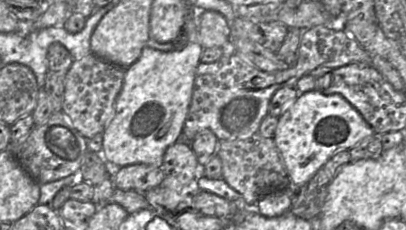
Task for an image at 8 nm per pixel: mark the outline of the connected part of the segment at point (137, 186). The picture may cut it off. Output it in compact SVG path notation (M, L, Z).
M132 164L123 166L115 176L115 186L122 190L146 192L162 184L164 173L161 167L146 164Z

